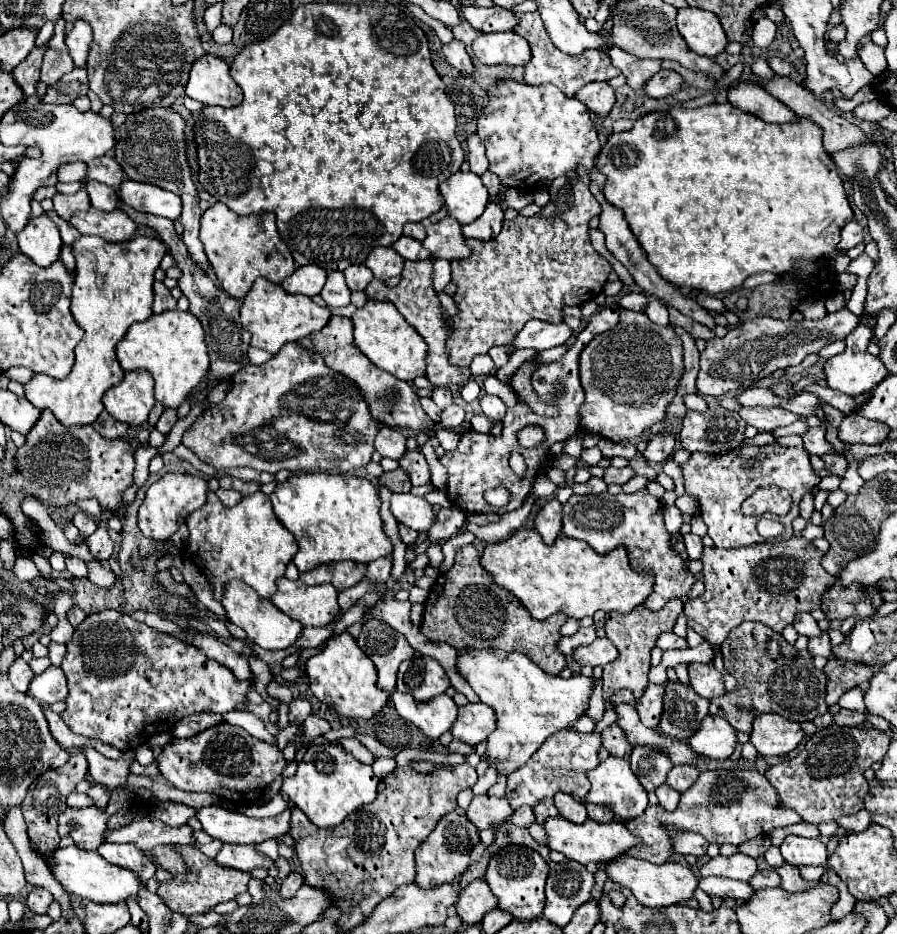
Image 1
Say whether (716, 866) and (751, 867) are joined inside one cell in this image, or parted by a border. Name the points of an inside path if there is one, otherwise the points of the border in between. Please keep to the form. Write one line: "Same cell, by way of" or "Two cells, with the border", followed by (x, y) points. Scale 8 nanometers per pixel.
Same cell, by way of (734, 872)

